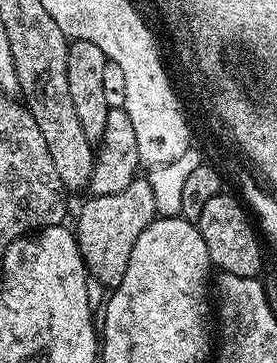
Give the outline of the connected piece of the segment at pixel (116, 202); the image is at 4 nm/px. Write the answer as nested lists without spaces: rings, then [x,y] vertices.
[[[146,177],[134,179],[128,189],[120,189],[120,193],[94,195],[79,209],[76,226],[78,248],[89,278],[95,284],[103,283],[106,289],[113,289],[124,281],[128,257],[132,257],[132,245],[136,245],[136,237],[148,229],[157,215],[156,200]]]

